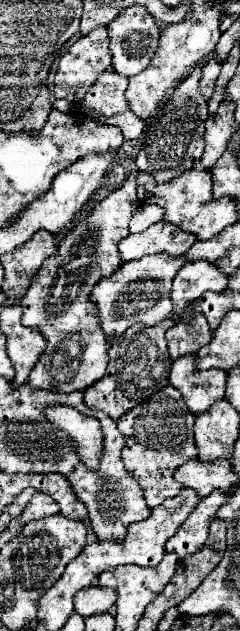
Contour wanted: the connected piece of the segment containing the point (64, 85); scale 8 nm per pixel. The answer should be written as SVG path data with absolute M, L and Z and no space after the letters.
M95 28L91 34L81 36L77 42L69 46L69 50L59 58L59 66L55 72L55 82L53 82L53 94L55 98L65 98L73 104L81 102L87 88L97 80L97 76L111 64L109 56L109 36L107 28Z

